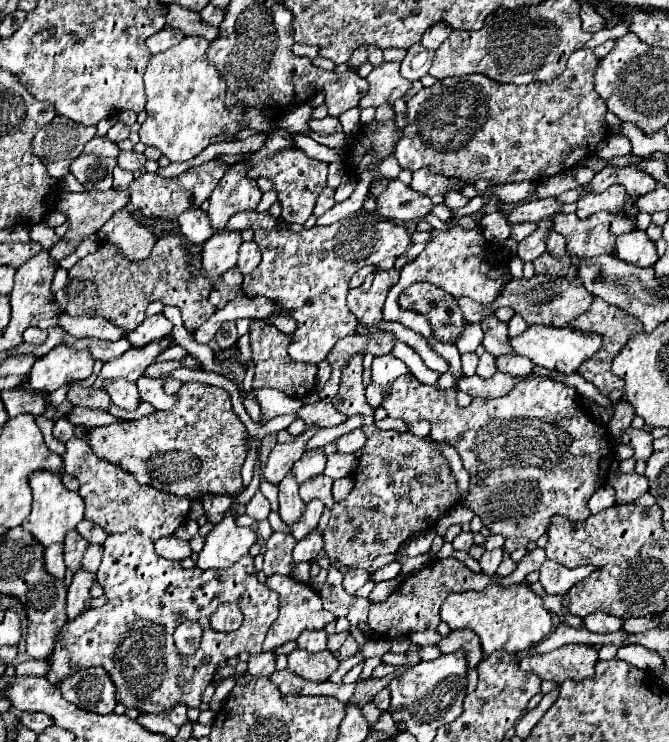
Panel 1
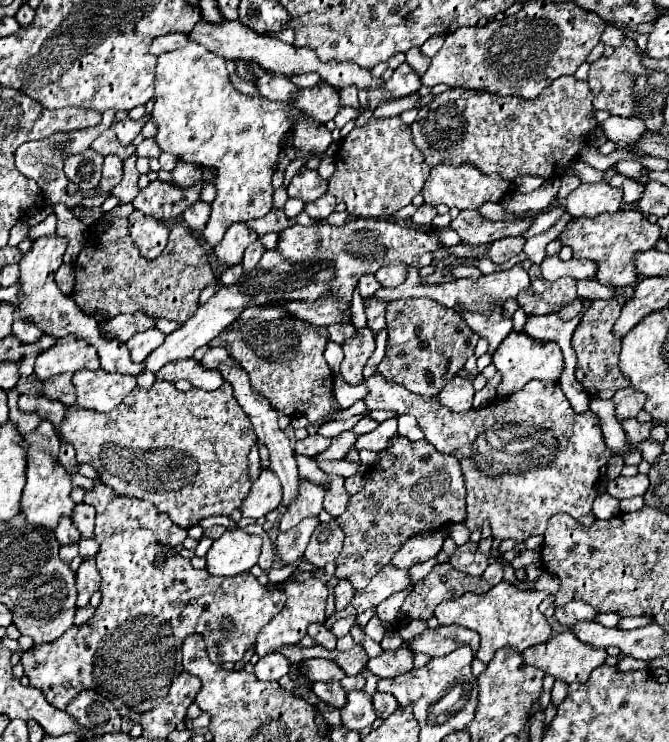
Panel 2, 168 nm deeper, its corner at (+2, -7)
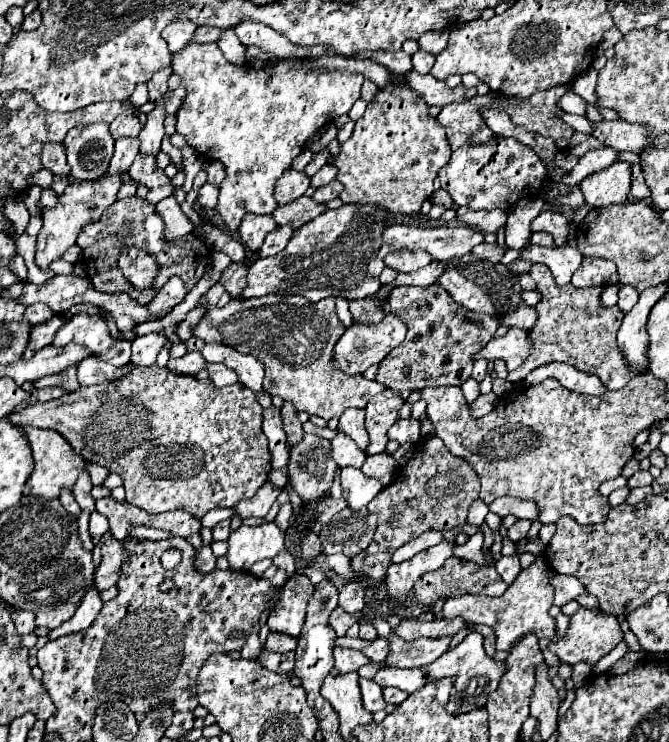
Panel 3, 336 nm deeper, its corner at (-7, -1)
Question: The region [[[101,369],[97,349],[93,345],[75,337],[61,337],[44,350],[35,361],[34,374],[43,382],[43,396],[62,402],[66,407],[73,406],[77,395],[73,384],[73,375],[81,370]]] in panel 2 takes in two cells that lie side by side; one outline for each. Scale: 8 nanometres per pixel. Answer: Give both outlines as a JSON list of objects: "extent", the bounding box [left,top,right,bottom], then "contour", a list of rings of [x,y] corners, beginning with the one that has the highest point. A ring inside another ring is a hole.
[{"extent":[34,337,101,383],"contour":[[[61,337],[35,361],[34,374],[43,383],[59,374],[101,369],[97,349],[75,337]]]},{"extent":[43,374,77,407],"contour":[[[59,374],[43,383],[43,396],[62,402],[66,407],[73,406],[77,395],[73,384],[73,375]]]}]

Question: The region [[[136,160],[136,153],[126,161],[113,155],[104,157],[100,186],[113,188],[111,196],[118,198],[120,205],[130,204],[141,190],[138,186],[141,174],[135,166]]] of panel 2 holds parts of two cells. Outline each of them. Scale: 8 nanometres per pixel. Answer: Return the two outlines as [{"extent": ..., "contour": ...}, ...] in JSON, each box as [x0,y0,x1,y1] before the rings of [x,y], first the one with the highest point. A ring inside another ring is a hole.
[{"extent":[111,153,141,204],"contour":[[[136,153],[124,161],[124,176],[122,181],[111,191],[111,196],[118,198],[119,204],[130,204],[135,196],[138,196],[140,188],[138,186],[138,177],[141,175],[135,166],[137,160]]]},{"extent":[100,155,124,187],"contour":[[[110,155],[104,157],[100,186],[116,187],[124,176],[123,164],[124,161],[118,158],[118,156]]]}]

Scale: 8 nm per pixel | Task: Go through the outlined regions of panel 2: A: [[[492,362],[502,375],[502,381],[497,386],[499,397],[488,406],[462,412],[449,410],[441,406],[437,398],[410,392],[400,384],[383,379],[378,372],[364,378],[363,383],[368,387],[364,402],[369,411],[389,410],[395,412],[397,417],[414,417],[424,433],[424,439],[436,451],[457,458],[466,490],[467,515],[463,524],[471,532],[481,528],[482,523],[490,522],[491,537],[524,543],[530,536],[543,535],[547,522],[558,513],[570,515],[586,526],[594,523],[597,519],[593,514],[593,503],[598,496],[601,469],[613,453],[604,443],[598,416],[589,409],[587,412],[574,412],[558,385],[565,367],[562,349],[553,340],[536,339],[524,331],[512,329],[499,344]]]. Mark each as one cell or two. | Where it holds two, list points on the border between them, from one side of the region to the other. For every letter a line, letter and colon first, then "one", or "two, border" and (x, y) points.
A: two, border (557, 382), (547, 382), (534, 378), (514, 393), (499, 396)

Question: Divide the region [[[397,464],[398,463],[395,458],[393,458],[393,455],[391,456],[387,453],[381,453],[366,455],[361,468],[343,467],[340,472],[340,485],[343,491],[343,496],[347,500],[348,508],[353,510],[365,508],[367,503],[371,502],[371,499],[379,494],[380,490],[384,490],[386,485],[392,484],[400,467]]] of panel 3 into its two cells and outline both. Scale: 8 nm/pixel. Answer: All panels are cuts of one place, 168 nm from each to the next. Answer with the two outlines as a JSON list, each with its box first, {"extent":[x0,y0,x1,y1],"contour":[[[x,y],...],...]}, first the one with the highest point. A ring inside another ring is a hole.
[{"extent":[361,453,400,484],"contour":[[[387,453],[366,455],[361,471],[370,478],[377,478],[382,484],[392,484],[400,466],[393,455]]]},{"extent":[340,467,386,510],"contour":[[[343,467],[340,475],[343,496],[347,500],[348,508],[353,510],[365,508],[386,487],[377,478],[363,474],[360,468]]]}]

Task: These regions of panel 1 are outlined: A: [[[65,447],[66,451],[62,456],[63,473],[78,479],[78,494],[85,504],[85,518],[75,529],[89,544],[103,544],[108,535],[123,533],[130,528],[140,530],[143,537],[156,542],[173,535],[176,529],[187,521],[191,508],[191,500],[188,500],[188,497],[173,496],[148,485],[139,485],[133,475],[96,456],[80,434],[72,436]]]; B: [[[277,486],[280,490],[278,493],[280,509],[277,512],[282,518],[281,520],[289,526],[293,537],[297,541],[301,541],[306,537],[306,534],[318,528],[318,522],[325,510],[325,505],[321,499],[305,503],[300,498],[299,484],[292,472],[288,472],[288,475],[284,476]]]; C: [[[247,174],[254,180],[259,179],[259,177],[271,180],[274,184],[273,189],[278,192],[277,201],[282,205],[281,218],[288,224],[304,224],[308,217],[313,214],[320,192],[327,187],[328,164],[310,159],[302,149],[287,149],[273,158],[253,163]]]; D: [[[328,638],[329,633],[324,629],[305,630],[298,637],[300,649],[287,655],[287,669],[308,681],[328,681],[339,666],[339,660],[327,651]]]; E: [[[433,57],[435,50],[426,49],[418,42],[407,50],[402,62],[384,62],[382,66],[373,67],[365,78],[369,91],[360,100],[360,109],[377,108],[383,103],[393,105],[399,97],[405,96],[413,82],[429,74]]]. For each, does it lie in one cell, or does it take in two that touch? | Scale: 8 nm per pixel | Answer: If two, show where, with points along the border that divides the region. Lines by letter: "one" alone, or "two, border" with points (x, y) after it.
A: two, border (85, 518), (93, 520), (108, 534)
B: two, border (305, 503), (299, 518), (289, 526)
C: one
D: two, border (300, 649), (303, 648), (310, 652), (326, 650)
E: two, border (401, 62), (399, 71), (412, 82)

